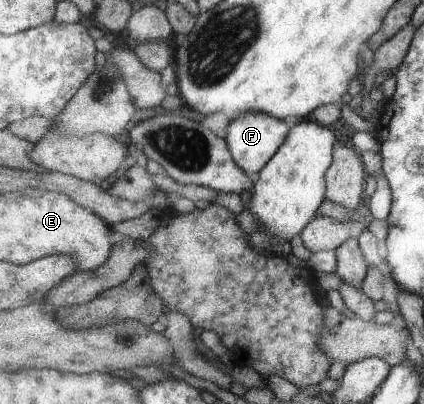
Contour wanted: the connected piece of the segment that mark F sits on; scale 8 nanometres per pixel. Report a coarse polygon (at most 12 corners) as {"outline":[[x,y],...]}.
{"outline":[[243,113],[226,125],[250,178],[282,147],[292,121]]}

